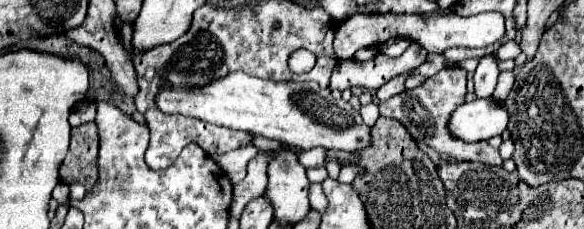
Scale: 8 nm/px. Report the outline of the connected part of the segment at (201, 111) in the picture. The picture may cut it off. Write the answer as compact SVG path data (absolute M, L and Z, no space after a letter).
M232 72L226 78L220 78L204 88L196 88L190 92L178 92L172 86L162 86L156 104L160 110L168 114L188 114L194 118L202 118L206 122L214 122L232 130L246 130L258 136L274 138L292 146L300 146L302 150L312 150L316 146L324 146L328 150L346 150L358 152L372 144L372 132L364 124L360 112L356 112L346 100L334 100L330 90L318 88L316 82L272 82L262 80L244 72Z

